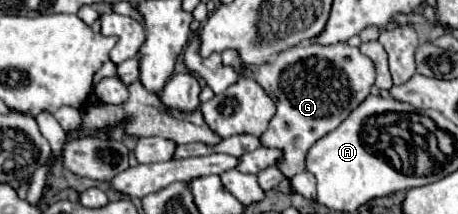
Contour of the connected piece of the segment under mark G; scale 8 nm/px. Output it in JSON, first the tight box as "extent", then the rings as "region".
{"extent":[255,42,375,180],"region":[[[309,42],[293,46],[259,66],[255,80],[277,104],[277,114],[261,136],[261,144],[285,152],[279,170],[291,180],[305,170],[307,150],[311,150],[319,138],[335,130],[365,100],[375,82],[375,66],[359,48],[351,48],[345,42],[331,46]]]}

